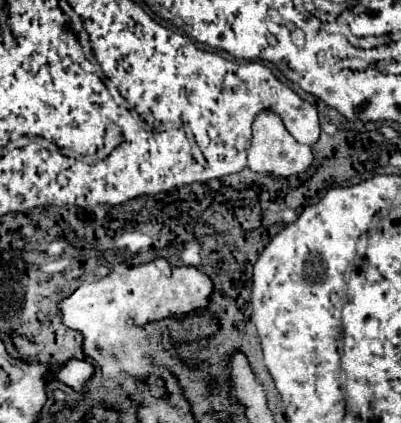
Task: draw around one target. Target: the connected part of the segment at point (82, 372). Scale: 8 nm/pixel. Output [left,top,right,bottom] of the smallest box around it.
[56,359,94,391]

